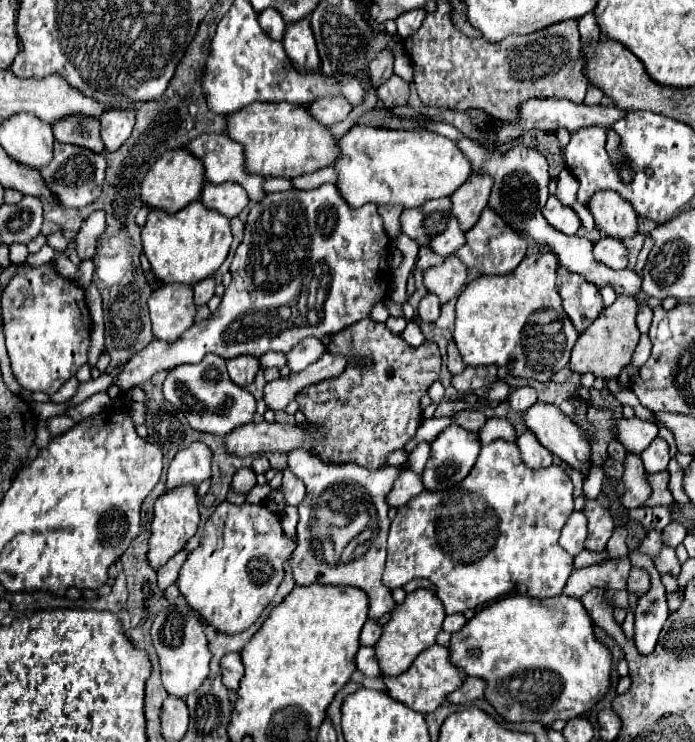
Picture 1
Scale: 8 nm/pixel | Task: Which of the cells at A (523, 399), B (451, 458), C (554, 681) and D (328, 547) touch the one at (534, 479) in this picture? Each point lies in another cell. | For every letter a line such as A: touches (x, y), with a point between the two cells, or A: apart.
A: apart
B: touches (462, 480)
C: touches (544, 598)
D: touches (386, 558)

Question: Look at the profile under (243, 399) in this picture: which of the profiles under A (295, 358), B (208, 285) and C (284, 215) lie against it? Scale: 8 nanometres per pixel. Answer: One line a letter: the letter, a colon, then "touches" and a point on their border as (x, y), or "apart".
A: apart
B: apart
C: touches (197, 361)

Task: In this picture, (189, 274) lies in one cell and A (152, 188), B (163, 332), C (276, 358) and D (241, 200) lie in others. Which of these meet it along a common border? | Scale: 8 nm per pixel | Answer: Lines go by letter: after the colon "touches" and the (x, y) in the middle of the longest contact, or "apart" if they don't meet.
A: touches (174, 211)
B: touches (180, 283)
C: apart
D: touches (213, 209)

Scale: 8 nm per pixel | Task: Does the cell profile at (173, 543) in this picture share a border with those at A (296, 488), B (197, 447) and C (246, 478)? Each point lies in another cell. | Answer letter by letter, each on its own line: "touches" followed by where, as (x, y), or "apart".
A: apart
B: touches (181, 485)
C: apart

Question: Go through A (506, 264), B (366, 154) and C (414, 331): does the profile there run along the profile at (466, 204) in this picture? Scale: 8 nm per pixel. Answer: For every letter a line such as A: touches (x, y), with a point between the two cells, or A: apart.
A: touches (477, 220)
B: touches (462, 184)
C: apart

